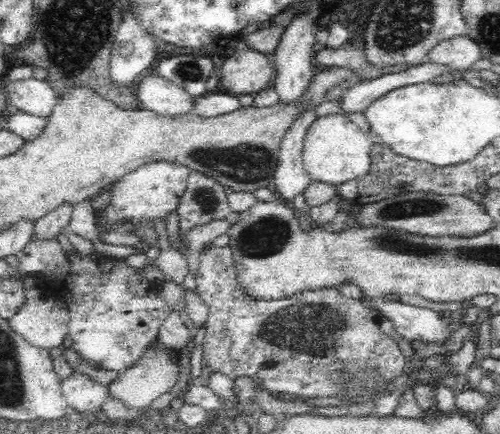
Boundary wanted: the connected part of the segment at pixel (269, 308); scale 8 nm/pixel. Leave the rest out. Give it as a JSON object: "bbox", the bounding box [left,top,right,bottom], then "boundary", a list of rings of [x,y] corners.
{"bbox":[195,245,406,400],"boundary":[[[212,245],[210,249],[203,249],[202,253],[200,253],[200,265],[198,265],[198,273],[196,273],[195,279],[197,282],[197,292],[204,300],[204,303],[208,305],[208,315],[206,315],[207,320],[205,323],[206,334],[202,341],[204,343],[204,345],[202,345],[202,349],[204,349],[204,351],[202,351],[202,367],[206,367],[206,369],[210,371],[210,375],[224,374],[234,381],[236,381],[238,377],[244,375],[244,377],[250,377],[250,379],[252,379],[252,383],[254,383],[256,389],[264,390],[269,394],[274,394],[278,397],[287,398],[289,396],[289,399],[298,395],[298,397],[304,397],[301,398],[304,400],[307,398],[314,399],[314,397],[333,395],[332,382],[326,380],[326,375],[328,375],[328,371],[332,372],[337,366],[350,368],[350,372],[352,367],[378,367],[379,371],[382,371],[382,374],[389,379],[395,379],[404,371],[406,359],[402,352],[400,352],[398,342],[388,337],[384,331],[380,330],[379,325],[381,317],[376,313],[363,312],[363,307],[361,307],[358,300],[344,298],[340,293],[340,290],[336,288],[303,291],[300,295],[296,294],[288,299],[281,299],[278,301],[272,300],[271,302],[252,300],[252,298],[248,298],[248,294],[241,293],[240,286],[234,281],[232,268],[233,258],[229,245],[224,245],[224,247]]]}

